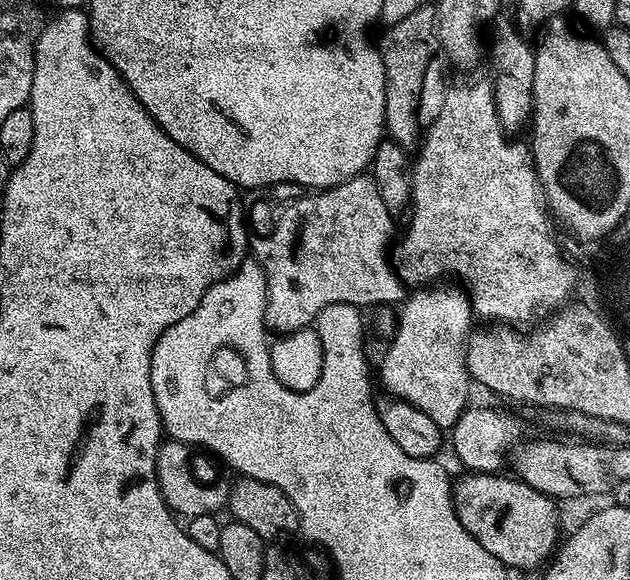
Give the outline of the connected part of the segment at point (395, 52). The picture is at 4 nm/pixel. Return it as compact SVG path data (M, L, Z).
M426 2L418 6L418 10L413 10L407 18L402 18L402 22L389 24L383 30L384 37L378 40L378 47L386 70L384 127L391 139L408 150L419 145L422 133L442 110L446 91L446 57L436 29L435 3Z

